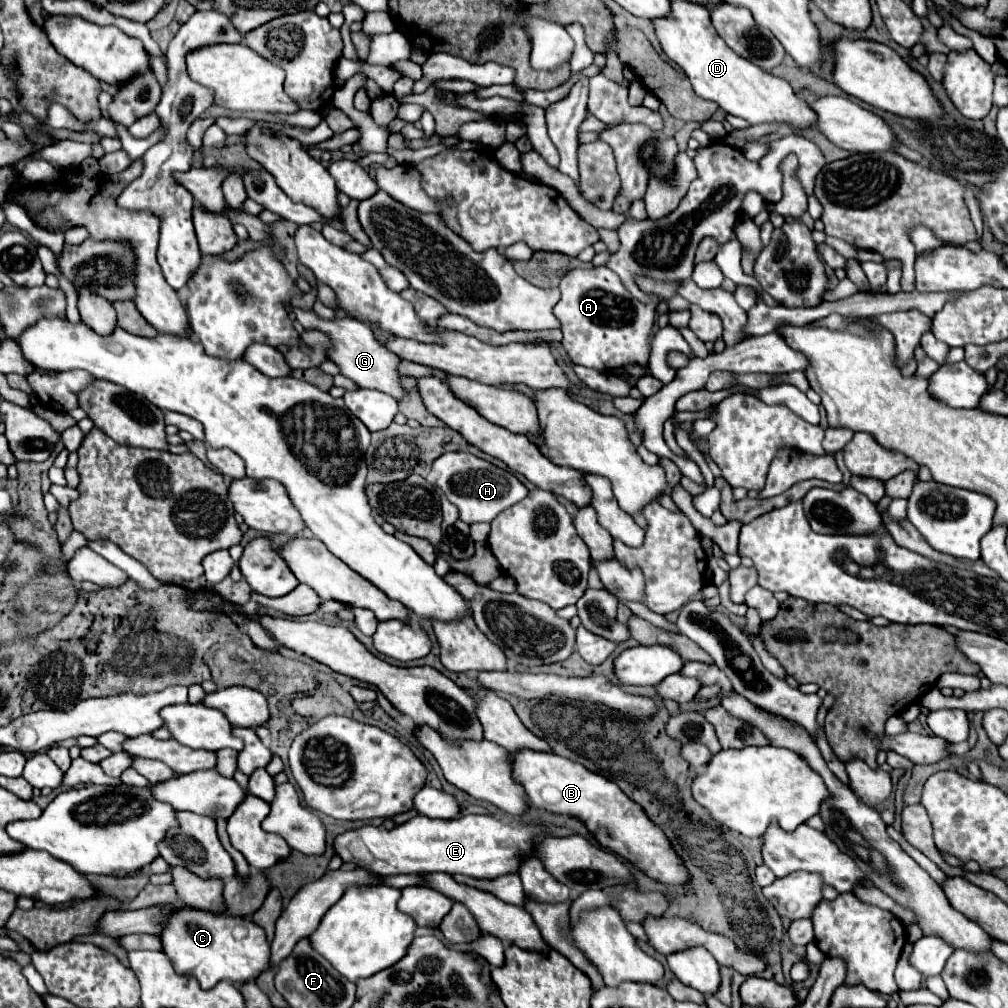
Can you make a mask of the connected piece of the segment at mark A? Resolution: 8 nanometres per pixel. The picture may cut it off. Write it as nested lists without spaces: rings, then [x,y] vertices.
[[[608,267],[572,269],[562,277],[560,291],[562,297],[554,307],[554,315],[562,323],[562,347],[574,365],[610,373],[632,361],[648,363],[656,303],[636,301]]]

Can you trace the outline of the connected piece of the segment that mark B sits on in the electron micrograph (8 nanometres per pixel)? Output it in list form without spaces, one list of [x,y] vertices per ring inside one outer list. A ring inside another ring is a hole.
[[[520,749],[510,753],[512,777],[520,783],[528,795],[528,801],[540,809],[558,815],[578,817],[586,823],[594,839],[612,853],[626,857],[630,863],[640,867],[648,877],[662,883],[684,883],[688,881],[688,869],[680,857],[668,845],[668,837],[646,817],[640,805],[624,797],[620,787],[588,769],[584,765],[568,761],[554,753]]]

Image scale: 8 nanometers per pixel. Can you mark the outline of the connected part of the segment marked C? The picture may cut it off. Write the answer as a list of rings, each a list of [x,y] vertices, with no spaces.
[[[188,907],[168,917],[160,937],[164,953],[174,961],[174,967],[180,973],[196,977],[202,989],[212,989],[220,981],[230,981],[234,985],[256,981],[258,975],[270,969],[270,943],[266,941],[264,929],[248,917],[214,915]]]

